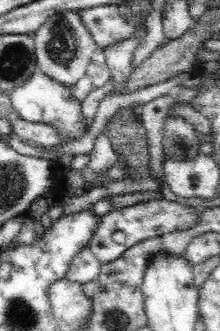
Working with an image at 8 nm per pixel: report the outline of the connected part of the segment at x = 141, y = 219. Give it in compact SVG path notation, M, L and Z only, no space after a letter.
M165 198L139 202L134 207L125 207L103 215L98 229L88 242L89 247L101 265L109 264L121 257L129 247L145 239L156 239L174 231L192 229L197 223L201 223L201 215L203 215L202 209L195 209Z

